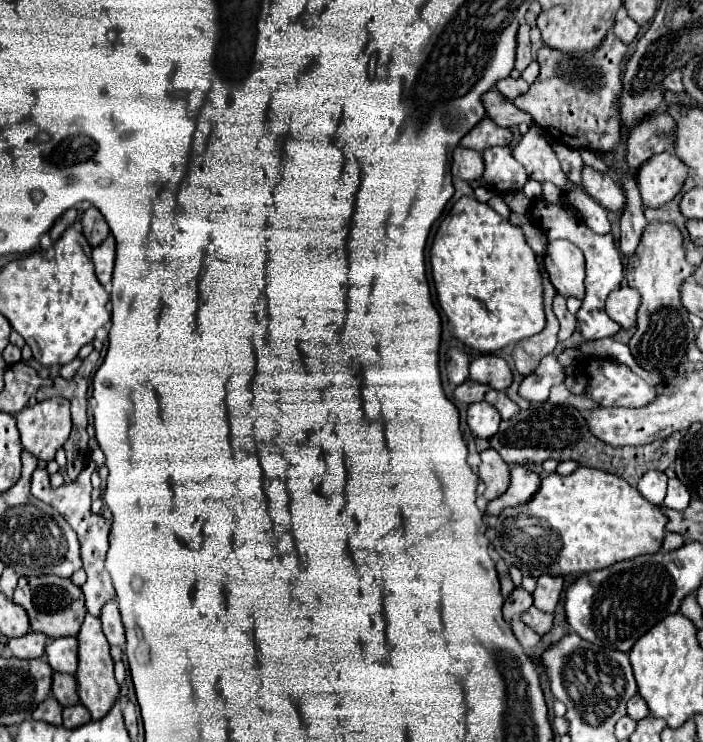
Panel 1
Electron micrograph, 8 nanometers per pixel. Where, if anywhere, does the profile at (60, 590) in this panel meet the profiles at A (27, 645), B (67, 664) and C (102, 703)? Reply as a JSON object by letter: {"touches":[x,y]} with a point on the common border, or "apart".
{"A":{"touches":[40,632]},"B":{"touches":[62,636]},"C":{"touches":[81,624]}}

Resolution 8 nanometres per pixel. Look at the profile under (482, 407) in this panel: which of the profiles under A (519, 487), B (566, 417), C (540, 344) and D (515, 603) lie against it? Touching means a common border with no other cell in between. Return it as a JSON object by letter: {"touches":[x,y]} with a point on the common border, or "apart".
{"A":"apart","B":{"touches":[496,431]},"C":"apart","D":"apart"}

